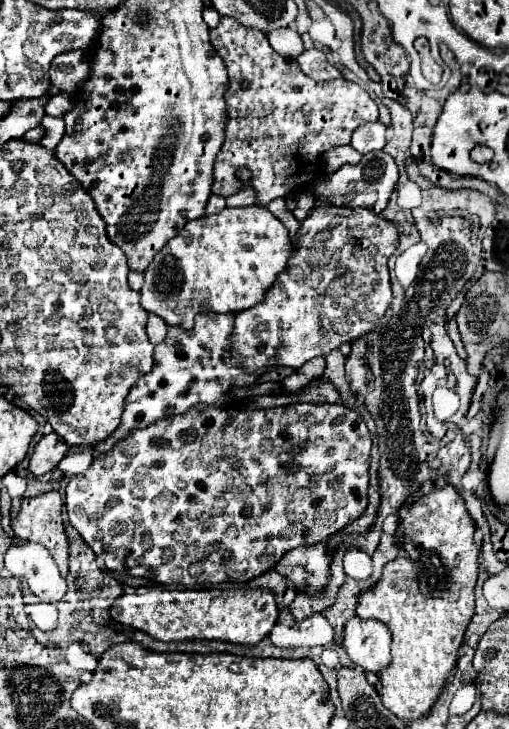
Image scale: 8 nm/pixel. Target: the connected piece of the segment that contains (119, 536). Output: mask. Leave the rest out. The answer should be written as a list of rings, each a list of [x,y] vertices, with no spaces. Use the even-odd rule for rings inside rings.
[[[289,404],[267,410],[217,410],[207,406],[201,410],[191,410],[181,418],[165,418],[153,426],[147,426],[145,430],[135,430],[129,438],[117,442],[113,450],[95,458],[85,474],[79,474],[69,482],[65,504],[69,510],[71,526],[81,532],[83,540],[105,562],[105,568],[113,572],[143,576],[157,584],[185,588],[199,584],[219,584],[227,580],[247,582],[273,568],[283,552],[303,544],[327,542],[333,532],[341,530],[345,524],[349,524],[349,520],[361,516],[367,506],[369,450],[371,438],[365,422],[355,410],[339,404]]]

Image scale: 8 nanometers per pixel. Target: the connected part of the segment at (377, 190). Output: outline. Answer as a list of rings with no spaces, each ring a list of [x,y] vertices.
[[[373,150],[373,152],[363,154],[359,164],[341,166],[321,186],[315,188],[315,194],[337,206],[349,206],[349,208],[365,206],[365,208],[373,210],[375,214],[381,214],[391,198],[391,192],[395,190],[397,178],[399,178],[399,172],[397,172],[395,160],[389,154],[385,154],[383,150]]]

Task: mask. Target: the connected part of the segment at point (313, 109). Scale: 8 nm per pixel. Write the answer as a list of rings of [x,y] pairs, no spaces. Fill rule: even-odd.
[[[221,18],[219,26],[211,30],[211,44],[229,70],[229,90],[225,94],[229,122],[225,128],[223,148],[215,158],[213,194],[229,198],[239,190],[243,190],[245,184],[237,176],[237,172],[241,168],[247,168],[251,172],[249,186],[255,190],[257,202],[261,206],[267,206],[273,198],[305,188],[313,172],[319,170],[319,154],[323,154],[333,146],[349,144],[351,134],[357,126],[365,122],[375,122],[379,116],[375,102],[361,86],[345,78],[329,82],[317,82],[307,78],[297,62],[285,60],[277,52],[273,52],[265,34],[257,34],[257,30],[243,28],[239,22],[233,22],[233,18]]]

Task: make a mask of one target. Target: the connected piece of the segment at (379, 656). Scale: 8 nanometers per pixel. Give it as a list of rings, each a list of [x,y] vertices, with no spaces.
[[[353,616],[345,622],[343,634],[343,648],[365,672],[379,674],[379,670],[389,664],[391,630],[383,622],[375,618],[361,620],[359,616]]]

